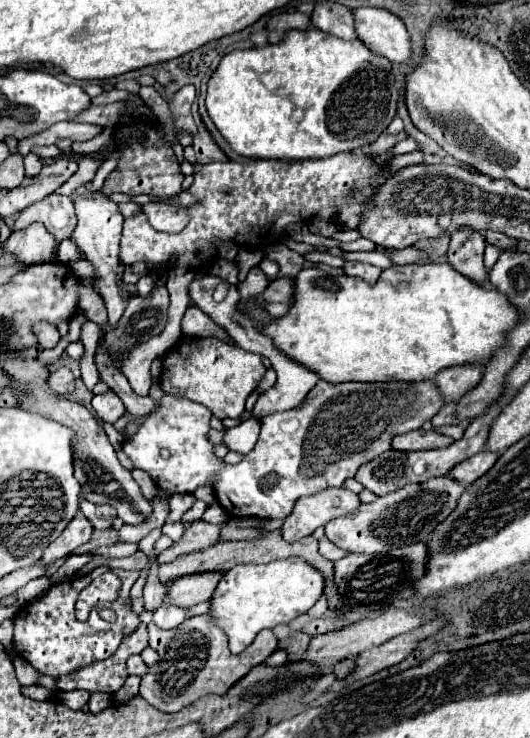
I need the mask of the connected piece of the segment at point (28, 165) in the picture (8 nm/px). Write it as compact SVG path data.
M31 151L31 153L25 157L25 175L27 175L27 177L33 177L33 175L37 175L37 171L41 171L41 167L43 167L41 157Z

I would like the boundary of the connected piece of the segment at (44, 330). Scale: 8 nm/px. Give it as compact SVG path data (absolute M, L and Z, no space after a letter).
M41 323L35 333L37 333L39 345L43 349L55 349L57 347L57 343L59 343L59 331L55 327L51 327L49 323Z

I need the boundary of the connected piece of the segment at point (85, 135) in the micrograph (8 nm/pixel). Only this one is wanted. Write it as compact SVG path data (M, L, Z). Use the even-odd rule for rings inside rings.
M61 121L55 123L53 127L41 131L41 135L31 135L29 139L21 139L17 143L19 153L25 157L33 147L45 147L45 145L57 145L57 141L61 139L69 139L69 141L89 141L95 135L99 135L103 129L101 125L93 125L93 123L75 123L75 121Z

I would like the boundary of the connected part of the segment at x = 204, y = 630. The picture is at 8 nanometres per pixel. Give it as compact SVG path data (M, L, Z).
M209 613L187 617L175 631L161 631L153 623L149 623L147 629L149 645L159 653L159 663L147 671L145 679L141 679L139 695L159 711L167 713L175 713L211 693L223 695L235 681L245 677L251 667L263 663L277 649L277 637L271 629L265 629L241 655L233 655L225 631L213 623Z

